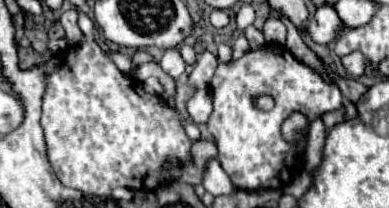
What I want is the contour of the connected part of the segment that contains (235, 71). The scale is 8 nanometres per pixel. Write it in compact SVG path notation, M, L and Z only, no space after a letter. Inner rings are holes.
M264 45L258 51L248 51L240 61L236 63L220 63L212 81L210 81L210 91L214 99L214 111L208 119L208 131L212 133L216 145L218 145L218 161L222 169L228 173L232 183L240 189L282 189L292 181L298 155L300 155L300 165L302 165L302 149L306 147L308 135L304 135L300 141L290 143L282 137L282 123L294 113L300 111L306 115L308 125L322 117L326 111L334 111L342 107L342 93L336 83L326 81L318 71L312 67L300 63L286 47L282 45ZM256 95L270 95L274 97L276 105L272 111L260 111L254 107L254 97Z

